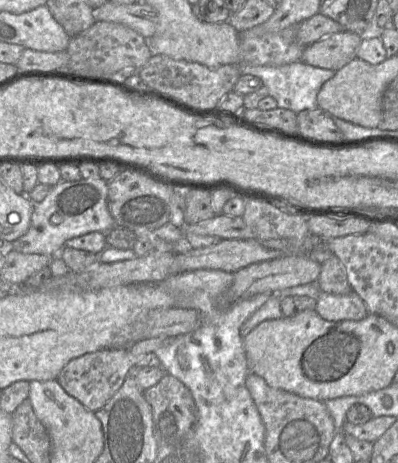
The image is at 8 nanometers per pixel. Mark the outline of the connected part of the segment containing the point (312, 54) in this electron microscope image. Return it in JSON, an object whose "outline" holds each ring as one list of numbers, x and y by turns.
{"outline":[[341,31,304,48,301,62,307,65,338,71,354,58,363,36]]}

